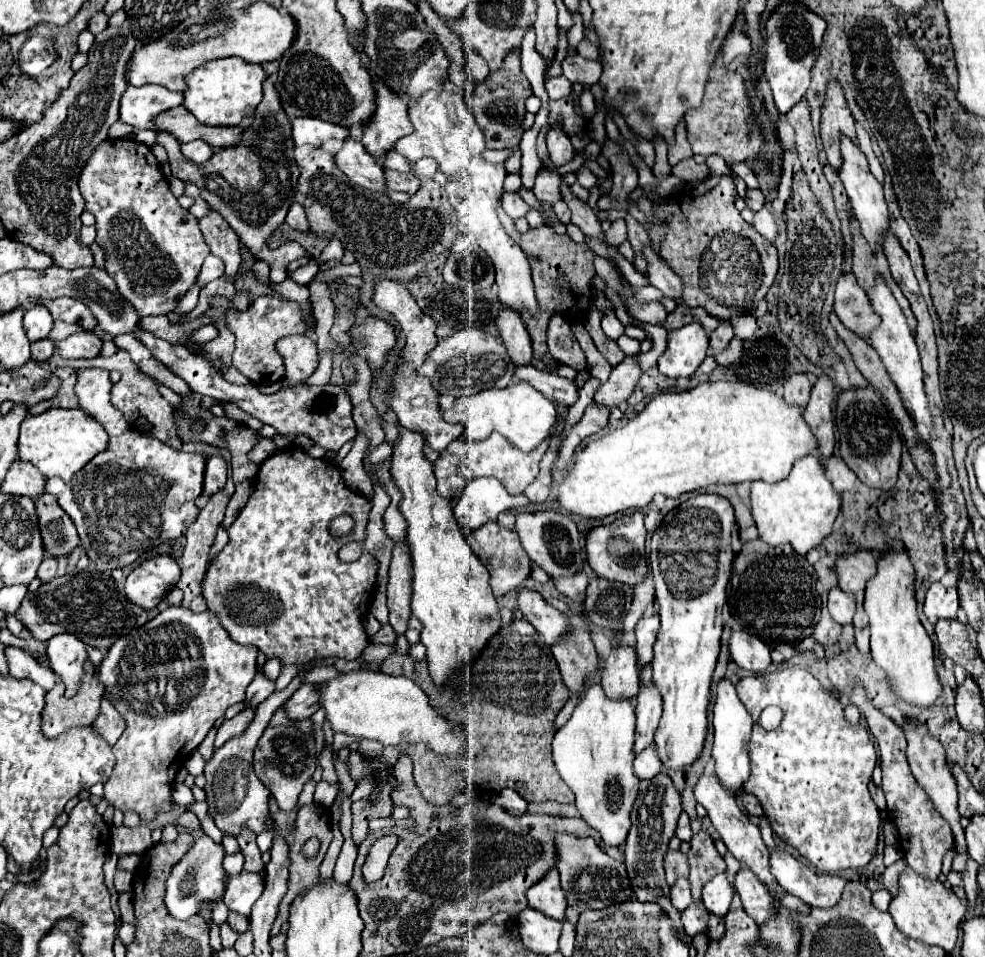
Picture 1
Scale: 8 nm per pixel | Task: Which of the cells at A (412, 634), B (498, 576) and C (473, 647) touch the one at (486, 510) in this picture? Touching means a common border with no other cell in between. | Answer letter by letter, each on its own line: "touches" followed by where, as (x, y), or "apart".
A: apart
B: touches (481, 526)
C: touches (455, 518)

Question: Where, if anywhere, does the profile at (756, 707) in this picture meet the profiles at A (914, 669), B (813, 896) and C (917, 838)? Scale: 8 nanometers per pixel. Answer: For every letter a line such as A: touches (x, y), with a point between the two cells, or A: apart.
A: apart
B: touches (821, 871)
C: touches (877, 755)

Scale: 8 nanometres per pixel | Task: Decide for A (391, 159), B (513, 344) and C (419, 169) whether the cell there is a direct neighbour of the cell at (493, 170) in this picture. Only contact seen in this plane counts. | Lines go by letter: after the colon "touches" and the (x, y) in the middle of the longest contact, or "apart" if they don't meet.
A: touches (402, 155)
B: touches (513, 309)
C: touches (425, 156)

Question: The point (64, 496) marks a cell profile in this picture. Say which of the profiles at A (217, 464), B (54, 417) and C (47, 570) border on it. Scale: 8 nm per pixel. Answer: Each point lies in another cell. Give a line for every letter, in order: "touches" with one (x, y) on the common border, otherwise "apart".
A: touches (203, 477)
B: touches (95, 456)
C: apart

